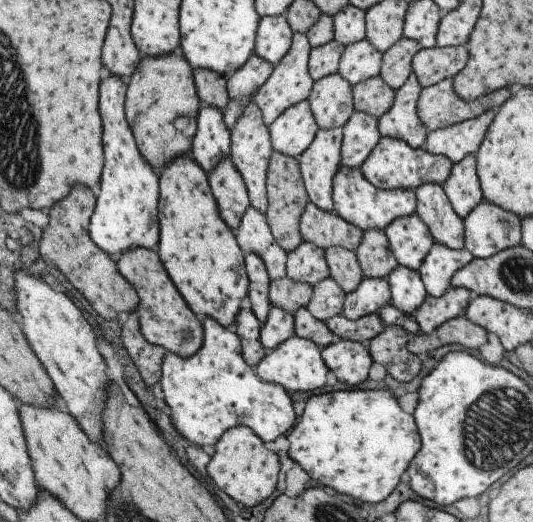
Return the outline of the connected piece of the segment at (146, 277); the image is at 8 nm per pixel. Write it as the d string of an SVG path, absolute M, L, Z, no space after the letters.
M127 248L116 264L121 275L133 284L137 290L140 303L136 307L140 330L149 343L160 345L167 352L181 356L191 357L201 349L204 338L202 323L197 320L196 314L191 311L179 290L175 287L164 268L159 254L151 248Z

